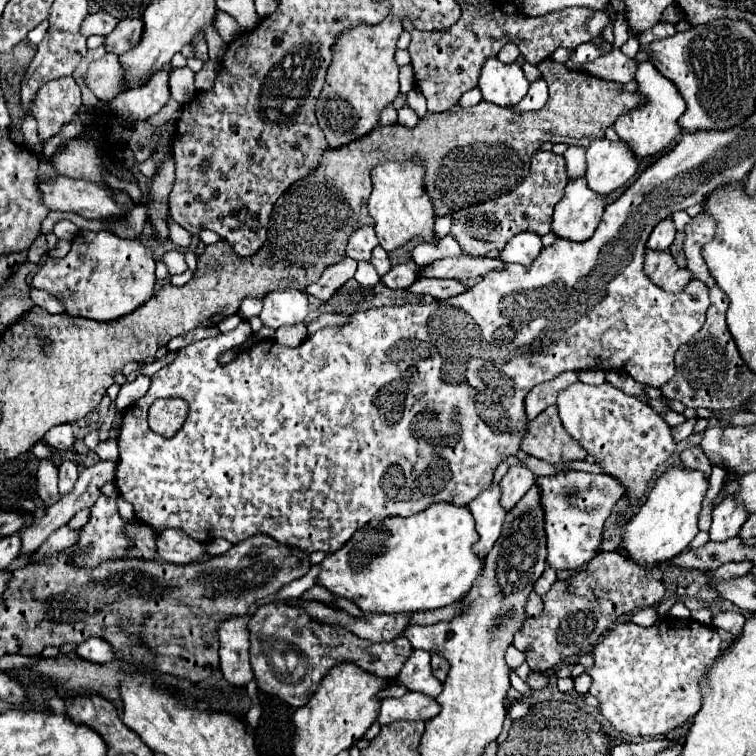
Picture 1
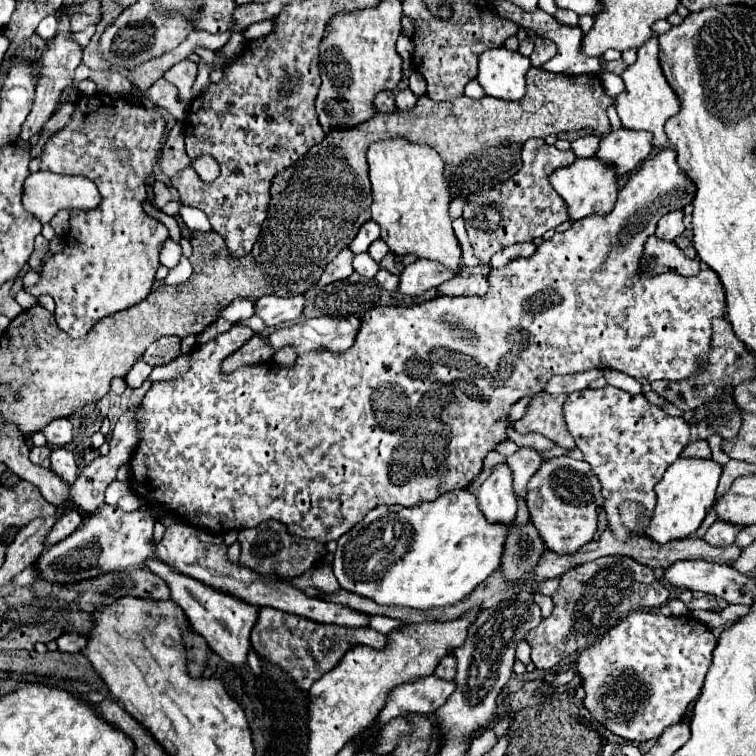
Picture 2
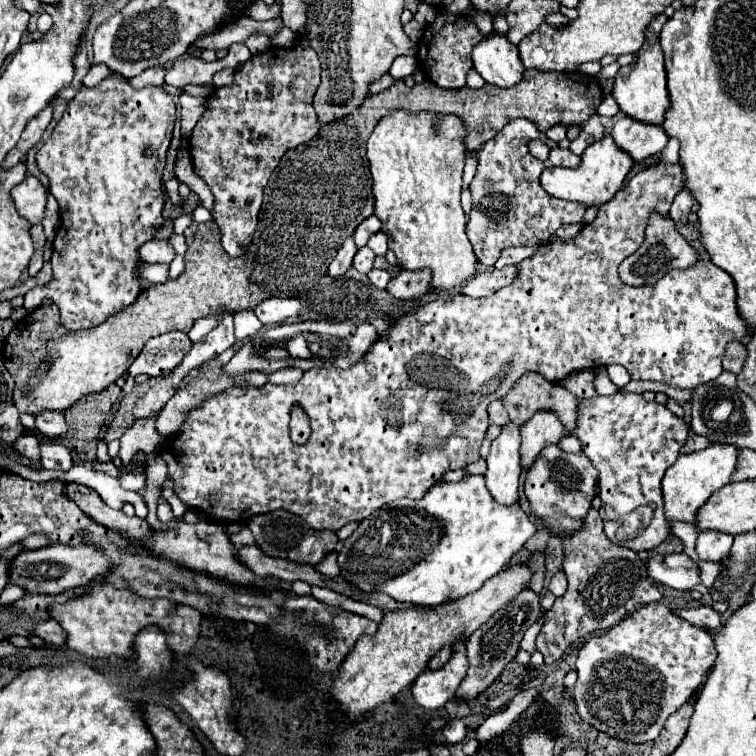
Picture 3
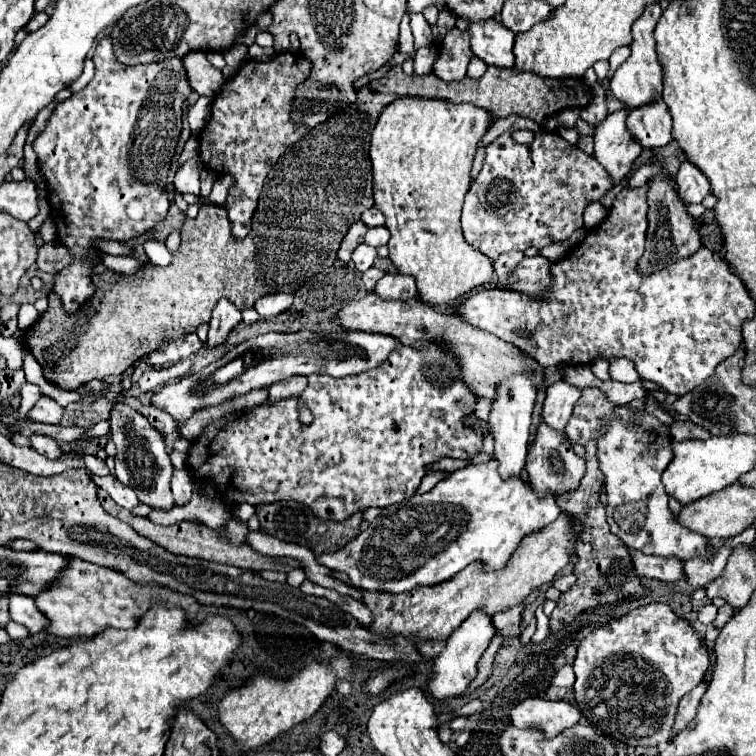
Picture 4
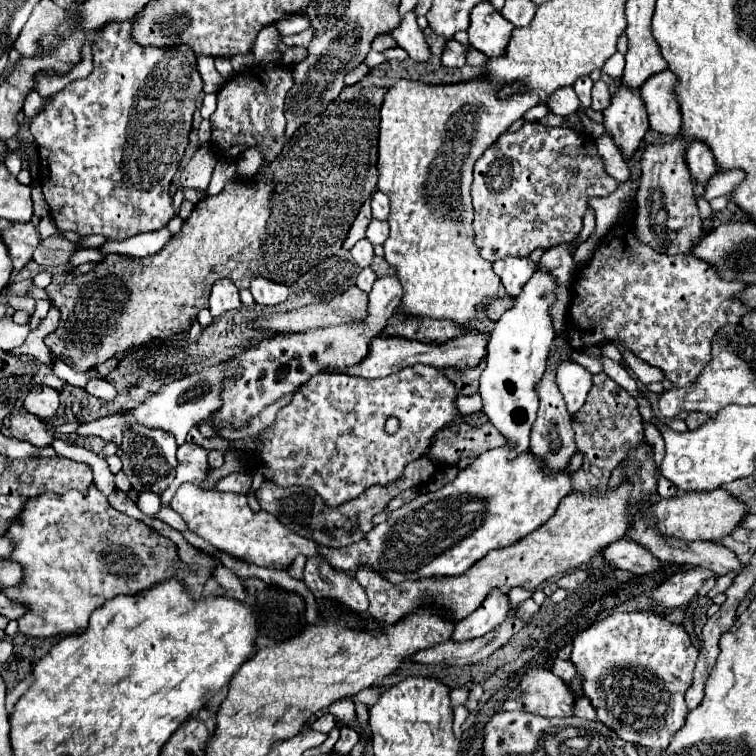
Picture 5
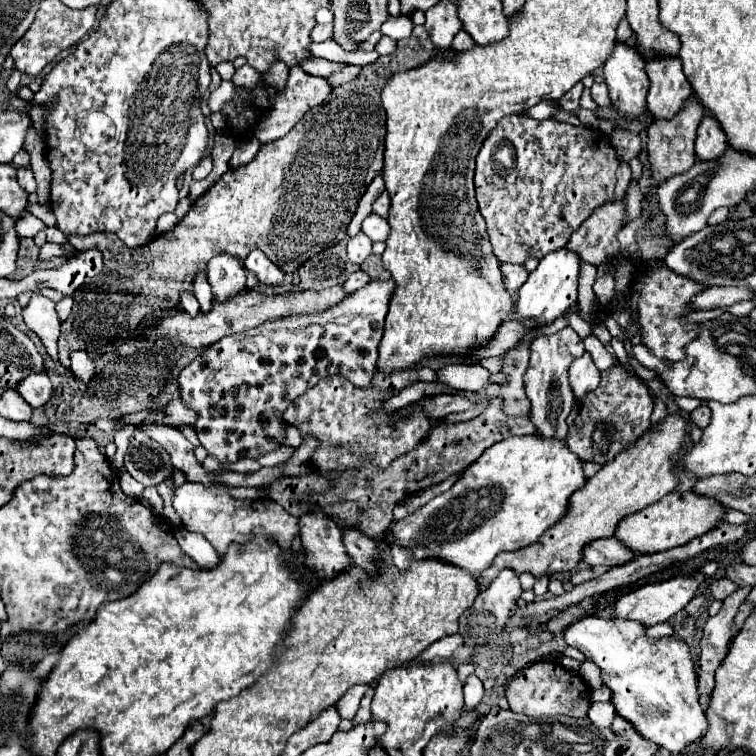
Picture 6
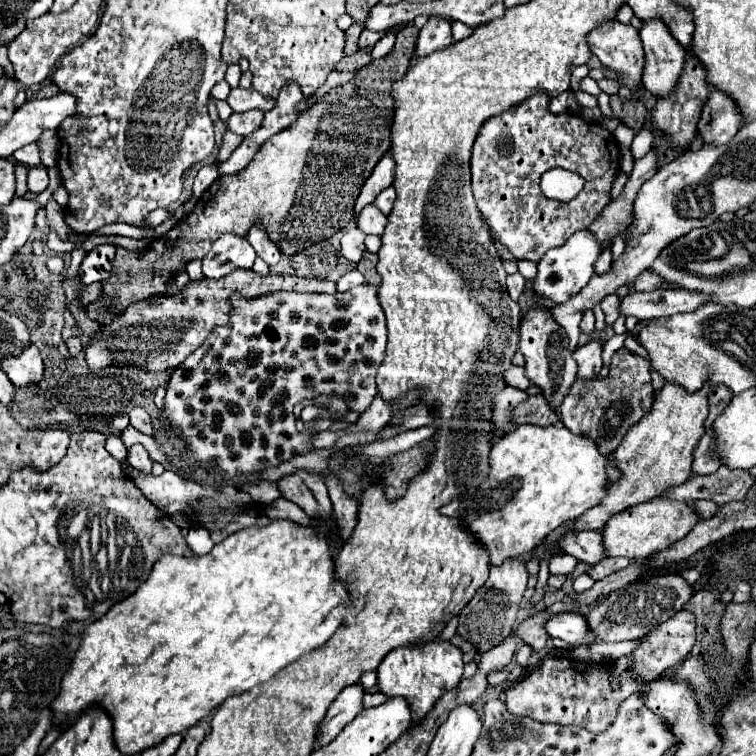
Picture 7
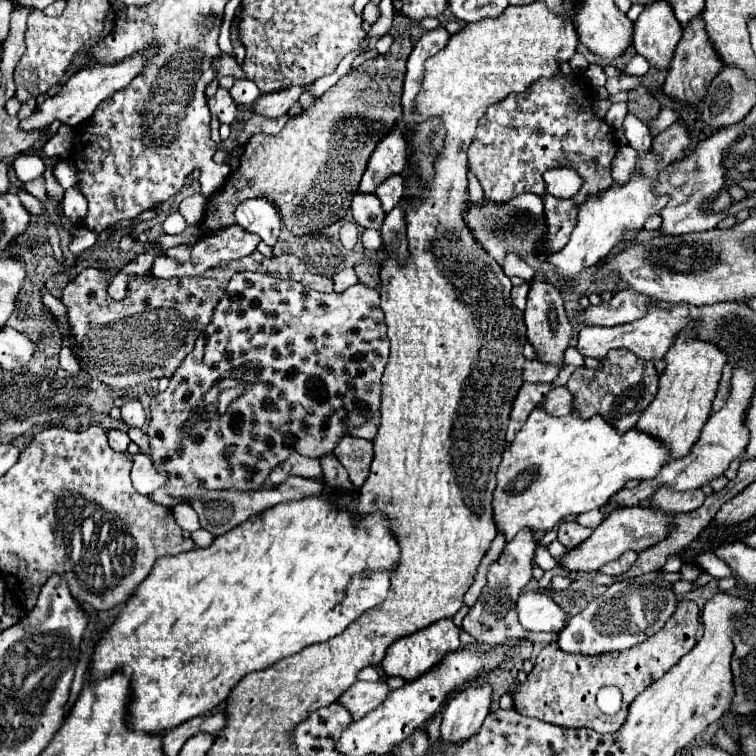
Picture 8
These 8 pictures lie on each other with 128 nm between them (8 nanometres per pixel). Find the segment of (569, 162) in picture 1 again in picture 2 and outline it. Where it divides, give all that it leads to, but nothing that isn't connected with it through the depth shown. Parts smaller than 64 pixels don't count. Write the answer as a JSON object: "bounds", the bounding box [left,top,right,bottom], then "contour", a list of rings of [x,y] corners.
{"bounds":[572,134,600,158],"contour":[[[596,134],[586,136],[586,138],[578,138],[572,142],[572,152],[576,154],[576,158],[592,158],[598,144],[600,144],[600,136],[596,136]]]}

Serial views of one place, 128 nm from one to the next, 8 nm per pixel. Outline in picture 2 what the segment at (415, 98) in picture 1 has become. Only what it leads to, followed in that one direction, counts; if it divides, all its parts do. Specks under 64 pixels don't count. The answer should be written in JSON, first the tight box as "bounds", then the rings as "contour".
{"bounds":[410,72,426,98],"contour":[[[412,72],[412,76],[410,76],[410,90],[414,92],[416,98],[422,98],[426,94],[426,82],[424,82],[422,74]]]}

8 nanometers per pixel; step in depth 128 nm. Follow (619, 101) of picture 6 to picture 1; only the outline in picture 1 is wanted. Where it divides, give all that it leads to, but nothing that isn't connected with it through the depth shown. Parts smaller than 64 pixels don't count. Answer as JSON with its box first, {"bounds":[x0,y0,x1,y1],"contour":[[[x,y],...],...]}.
{"bounds":[552,180,606,242],"contour":[[[586,180],[568,182],[564,198],[558,202],[552,220],[552,232],[570,242],[588,240],[602,220],[606,198],[594,198],[586,190]]]}

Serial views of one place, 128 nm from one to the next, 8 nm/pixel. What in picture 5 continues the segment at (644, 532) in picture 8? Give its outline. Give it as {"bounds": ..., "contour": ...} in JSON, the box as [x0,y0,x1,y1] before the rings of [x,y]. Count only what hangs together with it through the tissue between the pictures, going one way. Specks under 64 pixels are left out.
{"bounds":[650,488,748,540],"contour":[[[718,488],[712,492],[702,492],[702,494],[678,494],[668,500],[658,500],[650,512],[656,518],[656,526],[662,530],[662,534],[672,536],[672,538],[682,538],[682,540],[722,540],[728,534],[734,532],[734,528],[744,520],[748,514],[748,506],[728,494],[726,490]]]}

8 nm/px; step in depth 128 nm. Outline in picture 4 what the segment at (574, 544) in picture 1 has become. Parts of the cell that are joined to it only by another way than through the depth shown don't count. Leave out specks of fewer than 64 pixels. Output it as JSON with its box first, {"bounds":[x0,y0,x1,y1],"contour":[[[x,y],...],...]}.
{"bounds":[526,424,586,498],"contour":[[[540,424],[536,440],[532,442],[532,446],[528,450],[526,470],[530,474],[530,486],[534,488],[536,496],[542,498],[544,494],[560,496],[570,490],[574,492],[578,488],[578,482],[582,480],[582,474],[586,474],[586,464],[584,464],[584,458],[578,458],[574,454],[572,444],[566,438],[566,434],[558,434],[556,430],[550,430],[550,426]]]}

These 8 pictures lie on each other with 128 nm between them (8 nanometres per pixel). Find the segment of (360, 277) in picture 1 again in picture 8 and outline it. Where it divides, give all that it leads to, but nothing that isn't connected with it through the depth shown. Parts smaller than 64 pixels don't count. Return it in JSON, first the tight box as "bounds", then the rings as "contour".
{"bounds":[340,222,358,250],"contour":[[[346,222],[346,226],[342,226],[340,230],[340,242],[346,250],[352,250],[354,244],[358,242],[358,226],[354,222]]]}

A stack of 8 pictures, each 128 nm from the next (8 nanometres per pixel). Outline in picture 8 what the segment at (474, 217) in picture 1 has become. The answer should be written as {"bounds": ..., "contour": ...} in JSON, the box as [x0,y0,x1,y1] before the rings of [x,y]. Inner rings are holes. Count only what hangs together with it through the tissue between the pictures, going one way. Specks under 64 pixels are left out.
{"bounds":[468,72,618,254],"contour":[[[560,72],[558,78],[542,78],[542,82],[534,82],[526,94],[510,94],[506,102],[498,102],[498,106],[490,106],[486,114],[482,116],[478,124],[478,132],[468,148],[468,170],[478,178],[486,200],[492,200],[494,204],[506,204],[510,198],[520,196],[524,192],[532,192],[542,198],[544,202],[544,214],[546,214],[546,236],[538,240],[536,250],[540,254],[552,254],[566,246],[570,232],[574,230],[578,222],[578,208],[586,202],[590,196],[598,196],[612,184],[610,166],[618,152],[618,142],[614,136],[614,130],[604,124],[604,120],[596,118],[592,112],[594,92],[582,92],[582,80],[568,80]],[[550,168],[574,168],[582,178],[584,184],[580,192],[574,198],[560,200],[550,194],[546,194],[542,174]]]}

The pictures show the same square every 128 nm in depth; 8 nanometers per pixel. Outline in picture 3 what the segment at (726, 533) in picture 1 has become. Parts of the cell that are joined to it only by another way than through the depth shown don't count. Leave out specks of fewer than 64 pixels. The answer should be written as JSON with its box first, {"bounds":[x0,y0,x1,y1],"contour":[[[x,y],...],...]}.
{"bounds":[696,530,732,562],"contour":[[[702,530],[696,540],[696,552],[704,560],[720,562],[724,556],[730,554],[732,546],[732,534],[714,532],[714,530]]]}

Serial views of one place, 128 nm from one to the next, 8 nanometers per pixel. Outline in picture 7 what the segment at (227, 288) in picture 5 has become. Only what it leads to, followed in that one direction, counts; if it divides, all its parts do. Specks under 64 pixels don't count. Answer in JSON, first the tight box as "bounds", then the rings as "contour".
{"bounds":[202,234,254,280],"contour":[[[222,234],[212,244],[210,252],[202,258],[202,270],[206,278],[220,280],[232,270],[250,270],[254,260],[254,248],[250,242],[246,242],[246,238],[238,238],[236,234]]]}

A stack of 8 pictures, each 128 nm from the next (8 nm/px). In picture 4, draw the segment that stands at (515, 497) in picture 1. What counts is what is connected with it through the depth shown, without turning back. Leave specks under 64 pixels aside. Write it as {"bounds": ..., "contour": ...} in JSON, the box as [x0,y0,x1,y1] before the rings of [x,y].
{"bounds":[540,380,580,432],"contour":[[[562,380],[550,384],[546,400],[542,404],[542,412],[540,412],[542,422],[558,432],[564,432],[564,426],[568,424],[568,418],[572,414],[574,402],[578,400],[578,394],[580,394],[578,388]]]}

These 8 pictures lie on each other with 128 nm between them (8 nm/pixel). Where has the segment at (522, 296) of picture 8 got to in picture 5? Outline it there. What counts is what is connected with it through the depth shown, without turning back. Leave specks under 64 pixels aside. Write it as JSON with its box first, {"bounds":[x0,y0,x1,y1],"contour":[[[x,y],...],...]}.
{"bounds":[494,256,536,296],"contour":[[[506,256],[494,262],[494,272],[500,276],[502,286],[506,288],[508,296],[518,296],[524,288],[524,284],[532,278],[536,270],[536,264],[524,256]]]}

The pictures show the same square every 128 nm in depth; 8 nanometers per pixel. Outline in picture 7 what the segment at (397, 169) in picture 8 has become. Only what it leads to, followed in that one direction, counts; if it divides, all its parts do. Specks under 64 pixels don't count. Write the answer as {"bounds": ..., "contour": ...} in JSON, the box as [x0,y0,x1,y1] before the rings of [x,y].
{"bounds":[354,152,394,220],"contour":[[[388,152],[388,154],[378,162],[378,166],[376,166],[374,172],[372,172],[372,176],[366,180],[362,192],[360,192],[358,200],[356,200],[354,220],[358,218],[360,210],[362,210],[364,206],[372,204],[372,202],[376,200],[376,196],[378,196],[384,188],[392,186],[392,178],[394,178],[394,160],[392,160],[392,156],[390,156],[390,152]]]}

